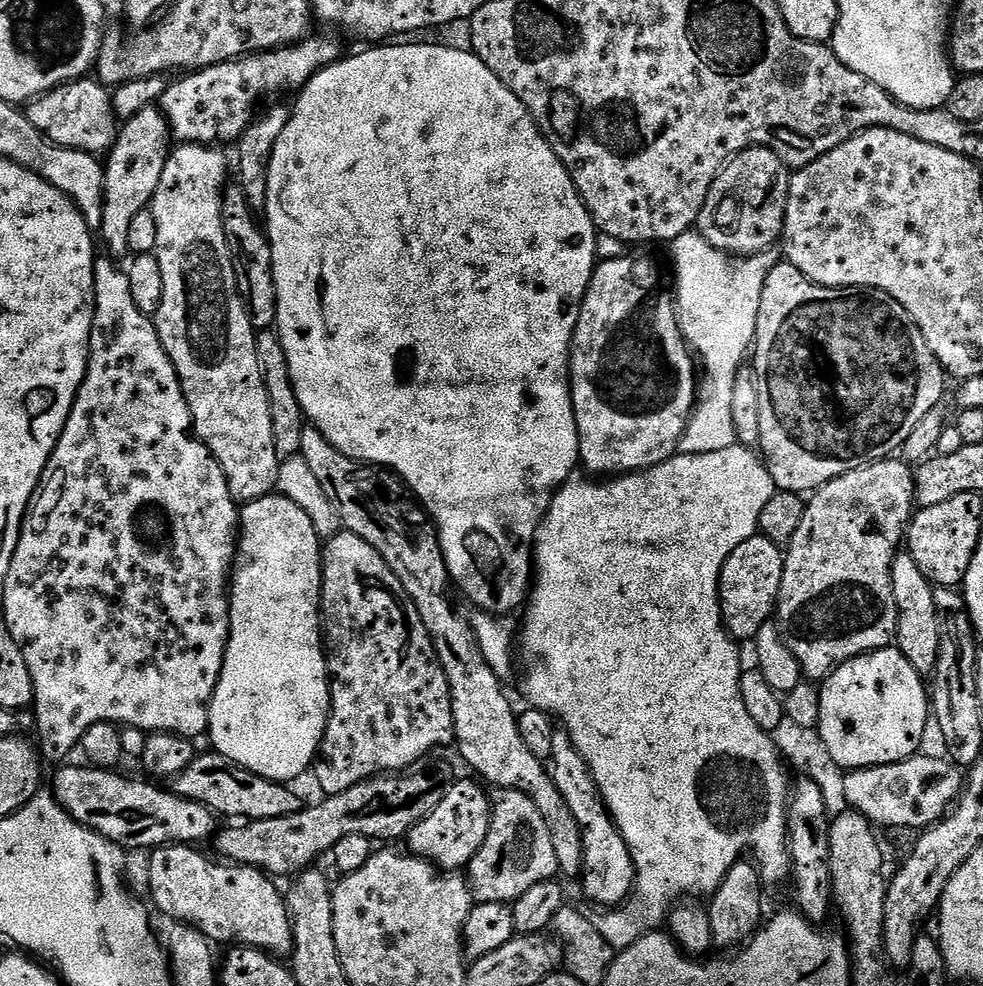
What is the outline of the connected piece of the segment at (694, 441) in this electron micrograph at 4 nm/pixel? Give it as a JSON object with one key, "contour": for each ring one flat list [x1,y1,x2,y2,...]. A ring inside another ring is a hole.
{"contour":[[689,230,677,240,671,241,672,256,676,259,676,288,674,287,674,303,676,305,676,319,680,322,680,329,684,341,698,357,702,365,702,383,698,388,696,407,692,409,692,416,684,427,678,445,683,455,714,454,714,450,726,450,737,443,734,430,734,382,742,365,744,355,749,355,756,339,756,323,758,322,758,306,762,298,762,286,766,282,766,274,778,263,775,251,759,252,756,256,737,258,726,252,720,252,706,242,699,231]]}

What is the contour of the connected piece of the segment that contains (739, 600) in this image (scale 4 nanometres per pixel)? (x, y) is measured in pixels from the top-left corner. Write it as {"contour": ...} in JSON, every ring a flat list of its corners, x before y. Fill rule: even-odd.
{"contour":[[762,534,750,537,726,562,726,566,720,575,720,609,724,619,724,627,728,629,732,639,737,642,755,641,764,623,773,619,776,611,776,602,780,599,780,587,782,586,782,574,784,573,785,553,781,545,770,542]]}

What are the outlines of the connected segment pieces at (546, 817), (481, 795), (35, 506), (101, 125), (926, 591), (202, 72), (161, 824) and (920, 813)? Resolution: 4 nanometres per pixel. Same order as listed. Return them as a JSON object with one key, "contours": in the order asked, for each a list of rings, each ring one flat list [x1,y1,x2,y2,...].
{"contours":[[[306,426,302,430,302,446,300,447,300,456,306,462,306,466,310,466,314,478,318,478,318,486,322,486,322,494,326,494,326,498,330,498,330,506,334,506,334,510,338,514,341,525,347,531,358,534,358,538,362,538,362,542,370,542,370,546,374,546,374,550,378,550,378,554,382,554,382,558,386,562,386,566,390,566,390,570,394,570,394,578,398,578,398,582,402,582,402,590,406,590,406,594,414,602,414,606,418,610,418,614,422,618,422,622,426,626,426,630,432,639,432,645,436,647,436,656,440,660,442,670,446,674,446,682,450,686,450,698,452,699,452,713,454,714,454,744,455,747,460,747,460,756,477,772,475,775,481,781,487,782,489,785,497,784,497,789,511,790,513,792,525,792,528,797,534,802,534,806,538,806,538,814,542,814,542,822,546,822,546,830,550,830,550,843,554,845,554,854,558,854,558,866,563,875,579,877,584,871,584,851,582,850,582,830,578,826,578,821,575,820,574,814,570,811,570,806,566,806,566,798,562,798,562,793,558,791,558,786,554,786,552,781,552,773,546,767,545,761,534,758,534,754,530,754,530,749,526,747,526,742,522,742,522,734,518,734,518,712,517,709,512,709,512,704,508,701,508,696,504,693,501,677,496,675,496,672,486,662,486,658,482,654,482,650,476,641,476,635,472,629,471,619,456,609,456,604,452,601,452,596,448,593,450,589,450,577,448,567,446,566,446,558,444,551,440,545,440,536,436,533,436,525,433,524,431,516,424,511,419,500,412,495,411,488,400,479,399,476,391,471,385,470,379,466,369,466,359,460,352,460,346,454,342,454,329,442,317,428]],[[457,779,449,788,446,798,438,802,436,809,408,831,406,848,411,855,431,860,441,870,467,869,474,854,482,850,482,842,486,842,493,806,490,796,488,800,487,794,484,793,485,785,472,780]],[[111,258,97,259,94,266,96,309,90,334,88,369,54,454,49,458,40,479,38,495,30,505,24,527,20,529,14,558,10,558,10,574,6,574,6,586,2,589,2,614,6,618,10,638,18,642,18,650,22,650,22,658,26,658,26,670,30,670,32,704,36,708,36,732,40,735,38,751,45,761,67,761,64,759,72,751,77,751,86,730,90,730,90,726,98,726,98,722,140,728,146,734,173,732,189,738,203,737,208,731,208,706,220,681,224,655,228,649,230,573,236,559,240,522,238,501,230,494,222,466,212,457,207,446,197,440,192,430,192,415,174,362,170,362,158,338,153,317,142,314,142,310,134,306,134,294,130,294,130,278,127,271,120,267]],[[96,78,63,84,28,101,26,115,45,140,63,148,106,154,116,140,118,117,112,105,112,92]],[[906,550,897,552,892,563,892,585,894,602,898,610,895,647,914,666,921,678,931,677,938,662,938,610,934,610,934,585,918,570,918,562]],[[315,36,286,48,257,52,226,64,201,68,183,75,186,77,177,84,171,83,158,101,160,111,168,120,171,139,180,144,209,146,224,146,227,140,239,141,240,135,251,126,256,103,263,96,276,98,279,92,295,93,309,84,316,73,341,59,342,52,334,41]],[[60,766,56,772,56,777,52,780,52,788,50,788,51,795,55,796,57,802,59,802,66,811,68,811,74,819,80,823,82,826,86,826,91,830,91,832,97,832,99,836,105,836,111,844,116,844,119,848,125,850,131,850,131,848,148,848,147,850,155,850,157,848,163,848,169,844,186,844,189,846,199,845,201,842,199,840,213,839,214,833,218,828,218,817,216,813,209,810,205,804,199,804,193,800,187,800,181,796,177,796,175,792,171,790,165,790,163,792,160,788,155,788,152,783,147,779,144,780,127,780,124,776,119,776,119,771,109,770,106,768,97,768,95,766,83,766,84,768,64,768,68,766]],[[924,755,849,771,845,778,849,805,880,828,914,828,918,832,936,824,959,799,965,777,963,771,945,757]]]}

